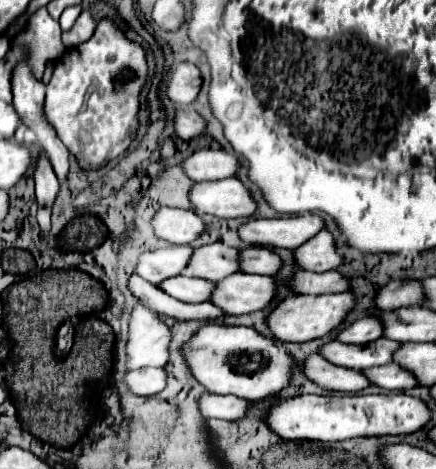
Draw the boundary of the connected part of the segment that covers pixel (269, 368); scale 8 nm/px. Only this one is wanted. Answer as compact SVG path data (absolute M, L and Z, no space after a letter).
M206 322L202 324L196 334L184 342L182 346L184 360L192 372L192 376L210 392L214 394L232 394L244 400L262 400L268 396L276 396L282 388L288 386L290 382L290 372L296 368L296 362L286 354L282 344L274 342L272 338L260 336L256 330L246 328L246 326L224 326L224 324L214 324Z

